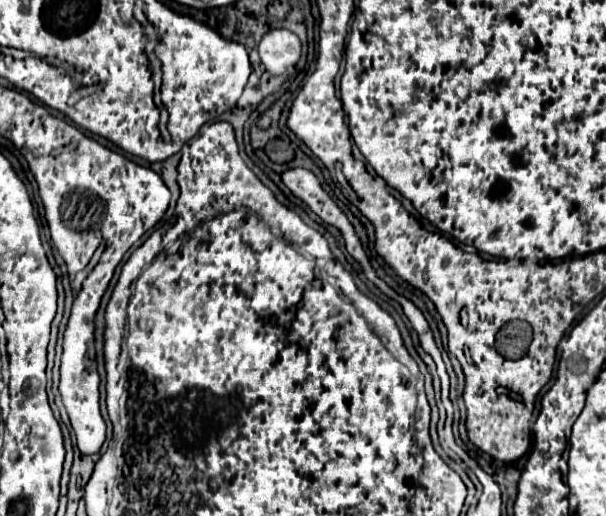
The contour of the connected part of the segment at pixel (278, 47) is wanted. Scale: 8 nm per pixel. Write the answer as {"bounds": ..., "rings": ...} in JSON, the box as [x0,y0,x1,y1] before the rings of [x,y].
{"bounds":[258,29,302,75],"rings":[[[274,29],[274,31],[268,31],[260,41],[258,53],[264,67],[270,73],[280,75],[284,71],[288,73],[294,71],[294,65],[300,57],[300,49],[302,49],[300,41],[294,33],[286,29]]]}

